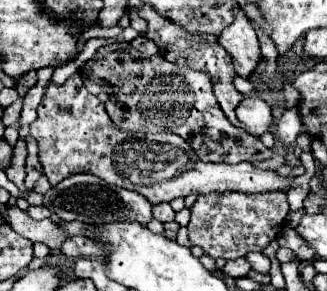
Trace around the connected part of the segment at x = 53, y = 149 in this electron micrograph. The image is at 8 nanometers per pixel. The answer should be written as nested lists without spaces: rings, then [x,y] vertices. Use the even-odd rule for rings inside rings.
[[[80,74],[70,76],[58,86],[48,82],[44,98],[38,106],[38,118],[30,126],[30,136],[38,142],[38,160],[52,186],[84,170],[106,180],[108,184],[140,192],[150,204],[170,202],[178,196],[184,198],[190,192],[288,192],[296,180],[296,176],[280,176],[276,170],[260,170],[250,162],[202,162],[180,136],[168,130],[158,134],[120,130],[108,118],[98,96],[88,92]]]

